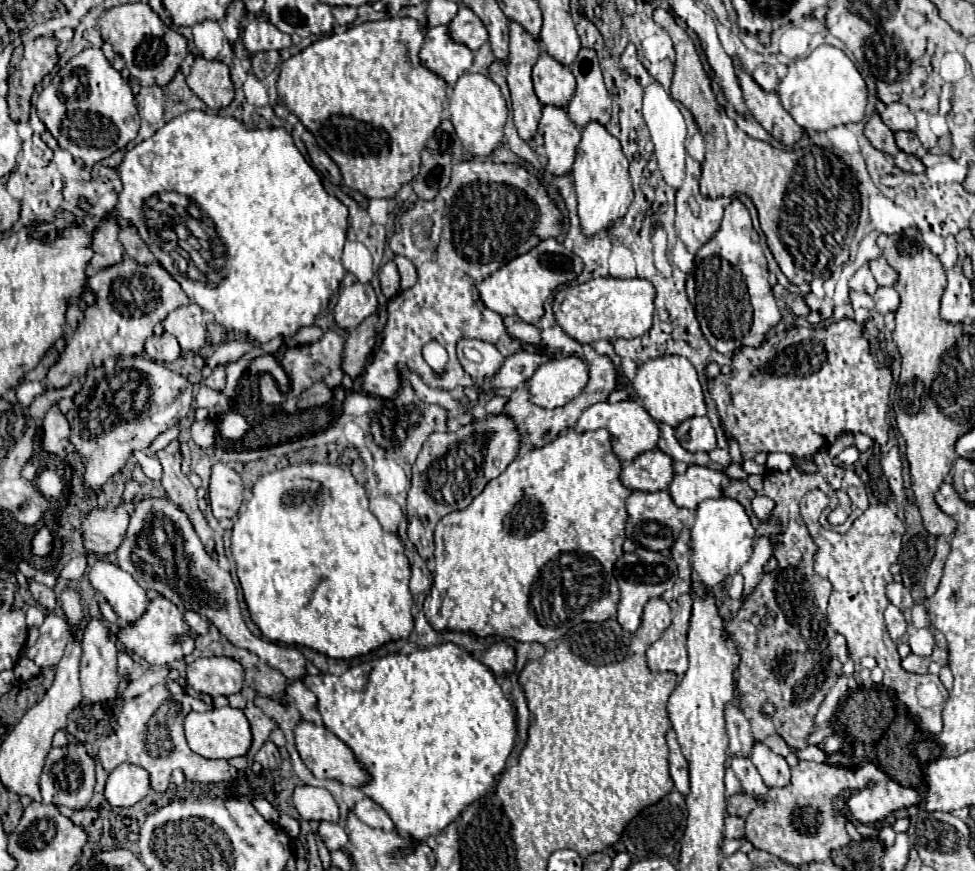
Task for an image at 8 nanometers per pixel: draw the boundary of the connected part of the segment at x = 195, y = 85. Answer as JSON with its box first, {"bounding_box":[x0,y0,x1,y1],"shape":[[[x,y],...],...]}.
{"bounding_box":[186,56,234,110],"shape":[[[196,56],[186,82],[196,92],[196,96],[212,110],[228,106],[234,98],[234,86],[228,66],[220,60],[206,60],[202,56]]]}

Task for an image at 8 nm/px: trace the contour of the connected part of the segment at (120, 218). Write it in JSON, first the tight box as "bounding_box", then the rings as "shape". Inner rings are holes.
{"bounding_box":[110,110,348,344],"shape":[[[190,110],[172,118],[154,136],[128,150],[120,164],[120,180],[122,192],[110,216],[118,224],[134,226],[160,266],[166,268],[188,298],[204,312],[210,312],[222,328],[244,332],[262,344],[278,336],[292,336],[302,326],[314,324],[322,304],[330,300],[346,274],[340,256],[346,242],[348,208],[338,198],[326,194],[320,176],[294,146],[286,128],[246,128],[244,122],[230,116]],[[162,192],[184,194],[212,216],[226,246],[226,274],[220,276],[218,282],[202,284],[202,280],[190,280],[174,268],[172,256],[154,244],[154,236],[150,236],[142,221],[142,200]]]}

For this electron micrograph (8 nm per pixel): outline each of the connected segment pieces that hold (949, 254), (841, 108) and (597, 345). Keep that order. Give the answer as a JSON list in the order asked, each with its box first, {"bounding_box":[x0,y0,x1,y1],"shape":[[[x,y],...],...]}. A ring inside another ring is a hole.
[{"bounding_box":[940,236,958,268],"shape":[[[948,236],[944,244],[946,244],[946,250],[940,254],[940,262],[944,264],[944,268],[952,268],[952,266],[956,264],[956,260],[958,260],[958,254],[956,254],[956,240],[954,240],[954,236]]]},{"bounding_box":[778,44,866,130],"shape":[[[830,44],[818,46],[810,56],[796,60],[788,66],[788,76],[778,86],[782,106],[806,130],[828,130],[838,124],[860,122],[866,108],[866,82],[854,62]]]},{"bounding_box":[592,340,622,372],"shape":[[[596,340],[596,342],[592,344],[592,348],[594,348],[596,352],[602,352],[602,354],[610,356],[610,358],[614,360],[614,364],[618,364],[618,372],[622,372],[622,366],[620,366],[620,358],[616,356],[616,352],[614,352],[614,348],[612,348],[612,344],[610,344],[608,340]]]}]

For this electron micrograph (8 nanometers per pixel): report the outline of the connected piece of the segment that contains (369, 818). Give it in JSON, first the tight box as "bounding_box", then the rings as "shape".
{"bounding_box":[354,798,394,832],"shape":[[[364,798],[362,802],[358,802],[358,804],[354,806],[354,814],[356,814],[362,822],[366,822],[366,824],[370,824],[370,826],[374,826],[374,828],[382,828],[382,830],[386,830],[386,832],[394,830],[392,818],[390,818],[374,800],[370,800],[370,798]]]}

